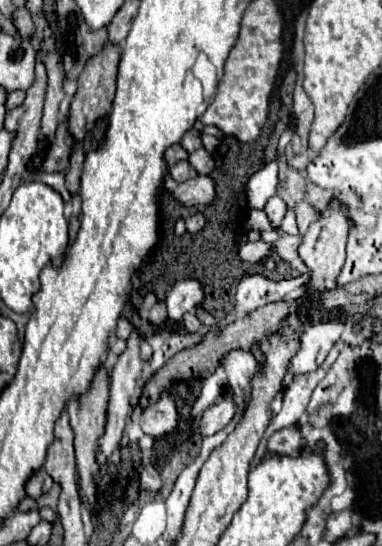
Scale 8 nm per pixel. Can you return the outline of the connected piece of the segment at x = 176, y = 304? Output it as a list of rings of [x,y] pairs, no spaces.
[[[182,279],[172,285],[166,305],[168,305],[168,319],[176,325],[180,323],[186,311],[192,311],[196,305],[204,301],[204,289],[196,279]]]

